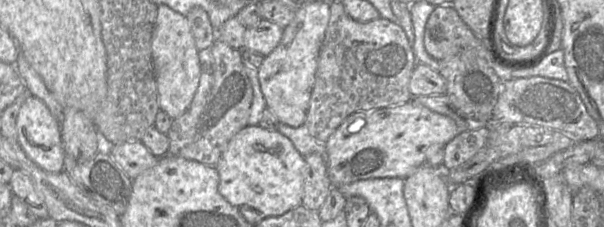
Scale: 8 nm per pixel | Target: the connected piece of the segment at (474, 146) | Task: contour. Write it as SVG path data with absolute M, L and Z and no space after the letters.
M488 128L464 130L449 141L443 148L444 168L452 169L471 159L485 146L490 135L489 131Z

